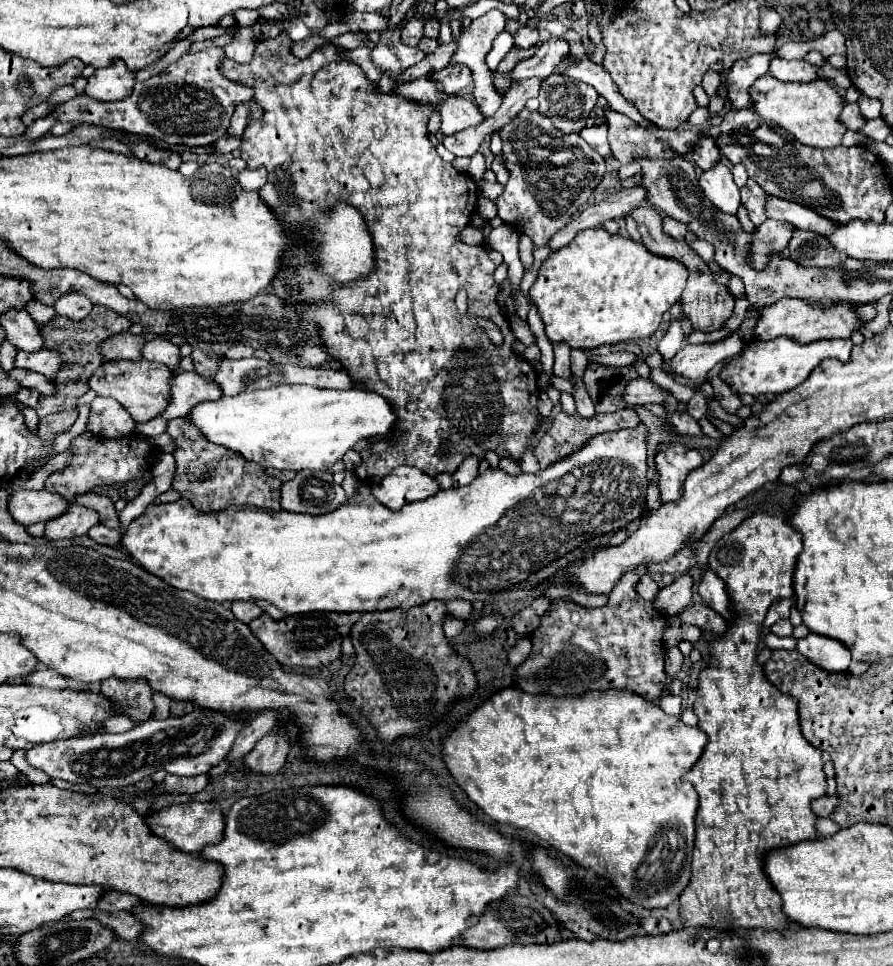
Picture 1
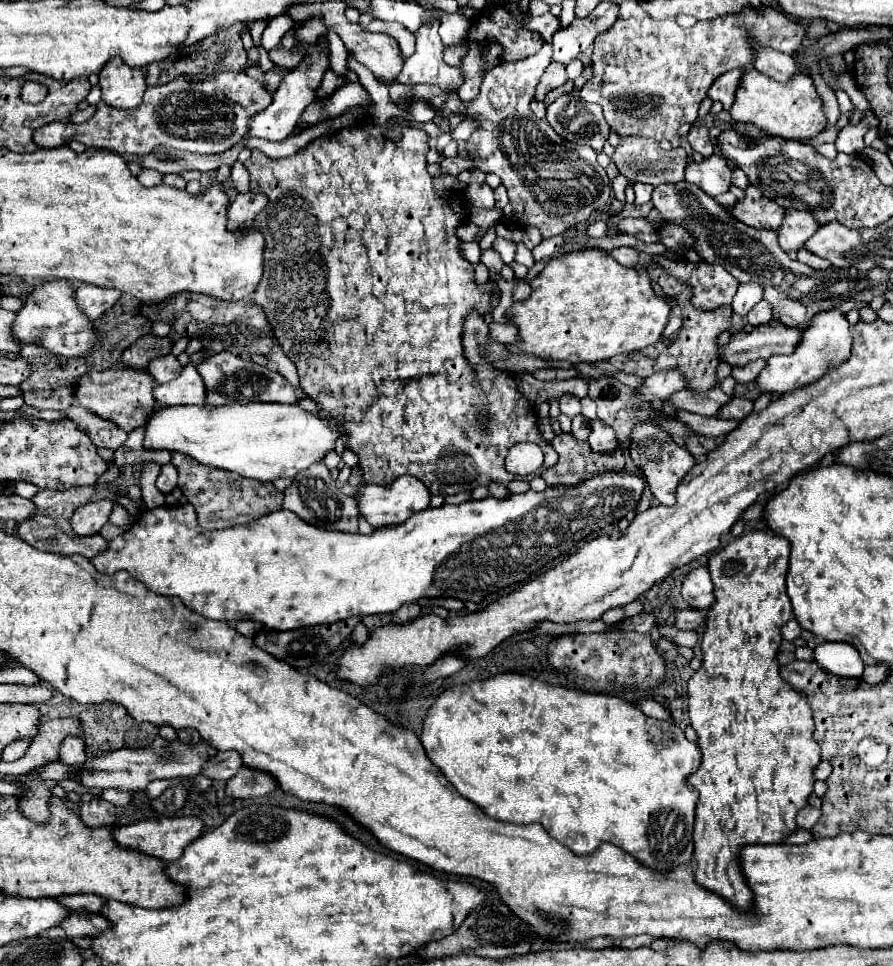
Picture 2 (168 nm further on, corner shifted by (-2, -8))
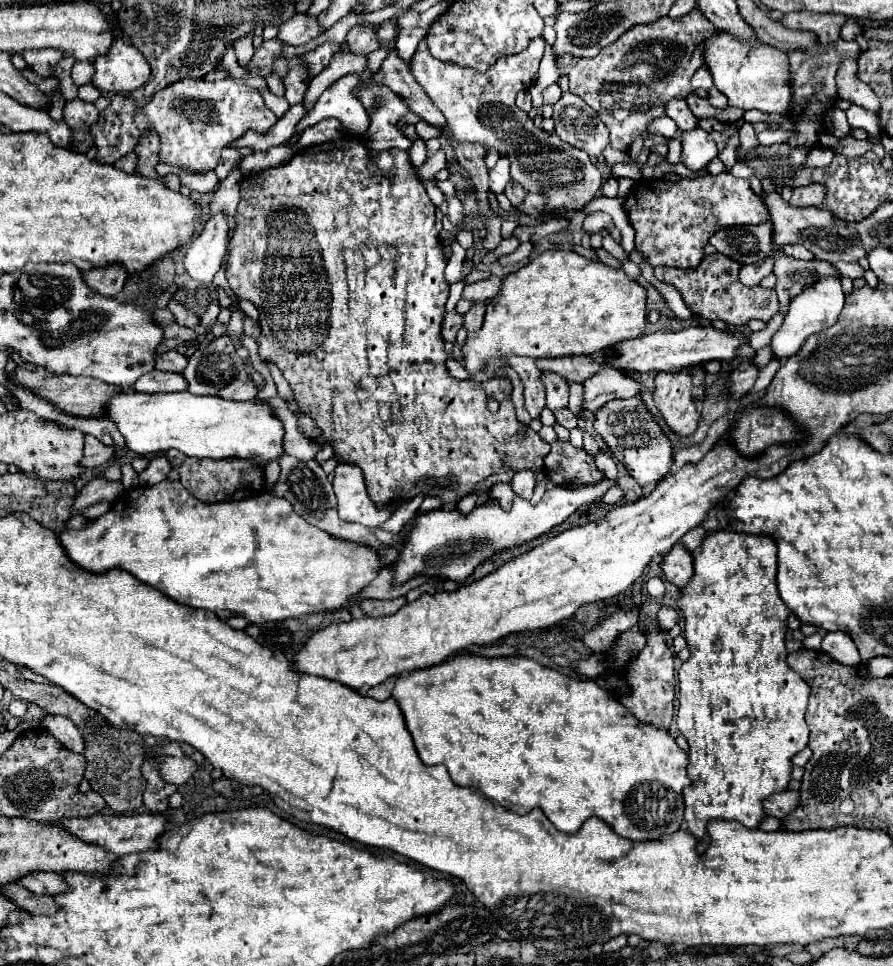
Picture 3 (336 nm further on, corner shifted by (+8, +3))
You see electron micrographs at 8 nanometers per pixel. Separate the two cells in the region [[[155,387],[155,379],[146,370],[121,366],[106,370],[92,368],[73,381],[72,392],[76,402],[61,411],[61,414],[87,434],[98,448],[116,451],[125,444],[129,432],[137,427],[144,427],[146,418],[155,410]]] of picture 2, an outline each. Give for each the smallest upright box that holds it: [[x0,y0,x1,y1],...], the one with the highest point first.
[[73,367,156,432],[61,404,128,451]]

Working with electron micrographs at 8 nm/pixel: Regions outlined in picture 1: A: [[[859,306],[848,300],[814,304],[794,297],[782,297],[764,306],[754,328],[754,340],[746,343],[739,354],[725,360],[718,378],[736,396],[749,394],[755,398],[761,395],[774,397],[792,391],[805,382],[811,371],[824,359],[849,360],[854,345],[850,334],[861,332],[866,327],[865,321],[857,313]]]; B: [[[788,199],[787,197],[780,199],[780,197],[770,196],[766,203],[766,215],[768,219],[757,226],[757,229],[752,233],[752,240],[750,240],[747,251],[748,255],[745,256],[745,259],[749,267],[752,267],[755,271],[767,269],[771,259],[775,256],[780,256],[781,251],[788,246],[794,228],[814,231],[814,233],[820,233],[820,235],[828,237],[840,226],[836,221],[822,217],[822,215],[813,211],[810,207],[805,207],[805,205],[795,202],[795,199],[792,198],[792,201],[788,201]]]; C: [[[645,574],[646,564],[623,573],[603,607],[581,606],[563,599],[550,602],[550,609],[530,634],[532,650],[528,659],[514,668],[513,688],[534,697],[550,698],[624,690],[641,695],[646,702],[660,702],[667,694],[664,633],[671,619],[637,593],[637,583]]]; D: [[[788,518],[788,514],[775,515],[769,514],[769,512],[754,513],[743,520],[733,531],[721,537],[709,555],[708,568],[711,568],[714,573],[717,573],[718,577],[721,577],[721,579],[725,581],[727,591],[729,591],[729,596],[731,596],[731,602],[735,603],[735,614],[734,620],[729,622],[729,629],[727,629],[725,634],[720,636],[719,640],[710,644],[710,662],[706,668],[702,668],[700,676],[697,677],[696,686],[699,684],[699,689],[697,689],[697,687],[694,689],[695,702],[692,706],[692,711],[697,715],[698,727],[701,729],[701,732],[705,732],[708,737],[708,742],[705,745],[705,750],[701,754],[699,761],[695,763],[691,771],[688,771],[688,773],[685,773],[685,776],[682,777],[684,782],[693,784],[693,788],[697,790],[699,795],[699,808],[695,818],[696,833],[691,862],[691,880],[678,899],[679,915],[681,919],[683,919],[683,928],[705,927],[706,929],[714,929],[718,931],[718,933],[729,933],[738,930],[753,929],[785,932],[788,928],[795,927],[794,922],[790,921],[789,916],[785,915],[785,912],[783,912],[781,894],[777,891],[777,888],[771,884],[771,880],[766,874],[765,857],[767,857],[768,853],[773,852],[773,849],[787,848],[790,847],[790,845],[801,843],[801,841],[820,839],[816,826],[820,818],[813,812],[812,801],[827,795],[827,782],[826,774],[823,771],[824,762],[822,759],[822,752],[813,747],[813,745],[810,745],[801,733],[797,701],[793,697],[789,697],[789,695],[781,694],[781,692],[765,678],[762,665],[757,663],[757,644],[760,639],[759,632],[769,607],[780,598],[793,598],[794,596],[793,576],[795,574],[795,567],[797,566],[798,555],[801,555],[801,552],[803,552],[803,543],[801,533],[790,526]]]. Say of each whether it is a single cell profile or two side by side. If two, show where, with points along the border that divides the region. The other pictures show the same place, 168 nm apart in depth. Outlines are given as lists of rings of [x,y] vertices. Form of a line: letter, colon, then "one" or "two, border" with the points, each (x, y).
A: two, border (848, 337), (823, 338), (808, 342), (800, 342), (790, 336), (754, 338)
B: two, border (768, 218), (772, 217), (782, 222), (788, 222), (794, 227)
C: one
D: one

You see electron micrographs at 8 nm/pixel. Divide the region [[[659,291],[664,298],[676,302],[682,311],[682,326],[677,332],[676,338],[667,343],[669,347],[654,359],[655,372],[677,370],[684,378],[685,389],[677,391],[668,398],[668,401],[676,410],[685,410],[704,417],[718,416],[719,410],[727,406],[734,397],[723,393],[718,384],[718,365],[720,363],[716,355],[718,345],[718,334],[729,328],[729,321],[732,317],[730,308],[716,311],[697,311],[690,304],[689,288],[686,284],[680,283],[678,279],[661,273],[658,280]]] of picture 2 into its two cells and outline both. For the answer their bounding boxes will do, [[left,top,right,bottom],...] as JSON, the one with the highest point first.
[[654,273,732,393],[668,384,733,418]]

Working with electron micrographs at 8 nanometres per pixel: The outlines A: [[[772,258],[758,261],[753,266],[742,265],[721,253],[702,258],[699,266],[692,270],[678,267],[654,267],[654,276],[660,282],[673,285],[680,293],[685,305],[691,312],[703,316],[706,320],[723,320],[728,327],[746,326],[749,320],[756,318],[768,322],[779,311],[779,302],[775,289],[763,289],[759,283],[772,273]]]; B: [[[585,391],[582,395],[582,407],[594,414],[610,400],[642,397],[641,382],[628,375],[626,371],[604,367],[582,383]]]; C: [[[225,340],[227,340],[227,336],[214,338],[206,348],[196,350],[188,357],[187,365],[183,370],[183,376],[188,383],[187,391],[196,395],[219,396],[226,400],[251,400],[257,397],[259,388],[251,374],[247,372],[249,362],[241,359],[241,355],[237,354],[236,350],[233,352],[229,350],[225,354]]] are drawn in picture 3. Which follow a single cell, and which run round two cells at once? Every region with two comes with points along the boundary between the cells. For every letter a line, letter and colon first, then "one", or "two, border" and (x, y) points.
A: two, border (741, 266), (737, 272), (739, 280), (749, 287), (755, 284), (758, 285)
B: one
C: one

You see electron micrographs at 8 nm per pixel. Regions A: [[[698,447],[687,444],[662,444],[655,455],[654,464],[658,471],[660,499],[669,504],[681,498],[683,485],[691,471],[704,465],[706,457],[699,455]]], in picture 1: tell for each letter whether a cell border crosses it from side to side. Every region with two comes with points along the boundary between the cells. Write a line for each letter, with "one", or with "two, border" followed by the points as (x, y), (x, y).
A: one

